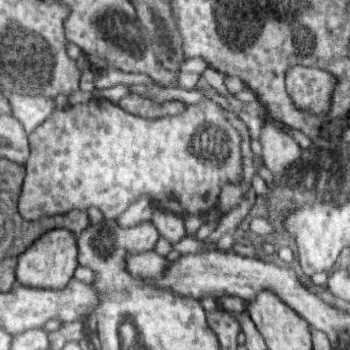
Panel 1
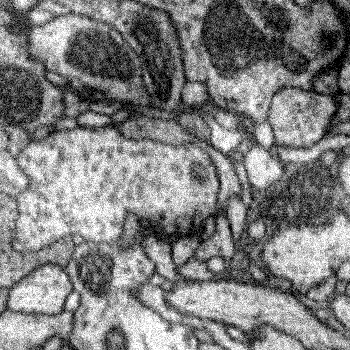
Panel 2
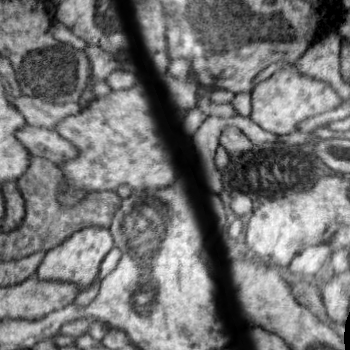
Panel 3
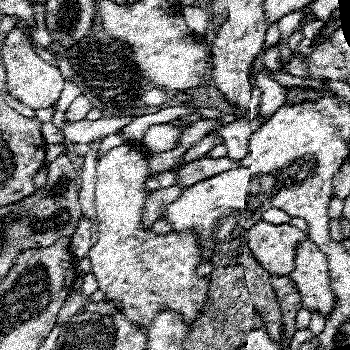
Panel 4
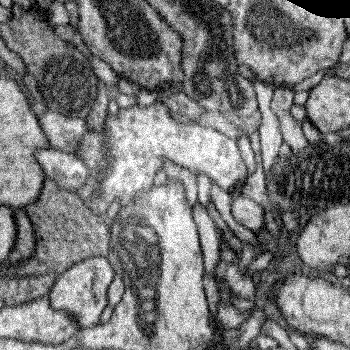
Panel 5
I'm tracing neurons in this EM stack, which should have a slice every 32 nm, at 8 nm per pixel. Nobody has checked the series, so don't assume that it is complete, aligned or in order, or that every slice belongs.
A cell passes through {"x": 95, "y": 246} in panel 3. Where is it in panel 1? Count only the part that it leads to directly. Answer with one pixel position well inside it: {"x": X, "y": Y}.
{"x": 51, "y": 262}

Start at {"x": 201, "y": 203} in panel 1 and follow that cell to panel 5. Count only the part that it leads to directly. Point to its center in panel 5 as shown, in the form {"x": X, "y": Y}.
{"x": 123, "y": 160}

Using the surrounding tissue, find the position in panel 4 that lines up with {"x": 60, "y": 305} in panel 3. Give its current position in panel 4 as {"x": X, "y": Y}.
{"x": 312, "y": 246}

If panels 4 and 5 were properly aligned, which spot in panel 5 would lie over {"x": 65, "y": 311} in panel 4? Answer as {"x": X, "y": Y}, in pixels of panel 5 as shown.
{"x": 106, "y": 70}

